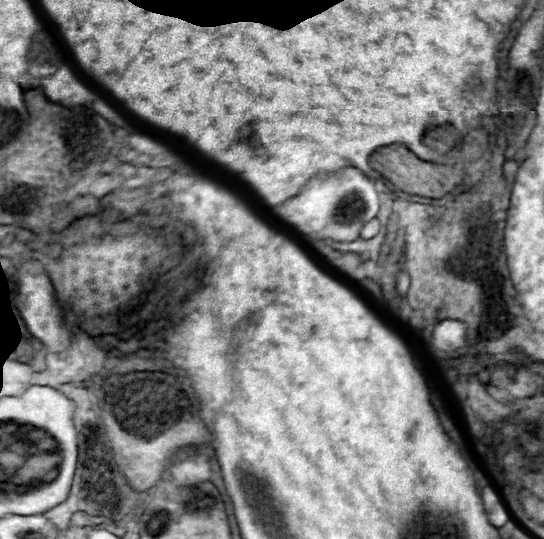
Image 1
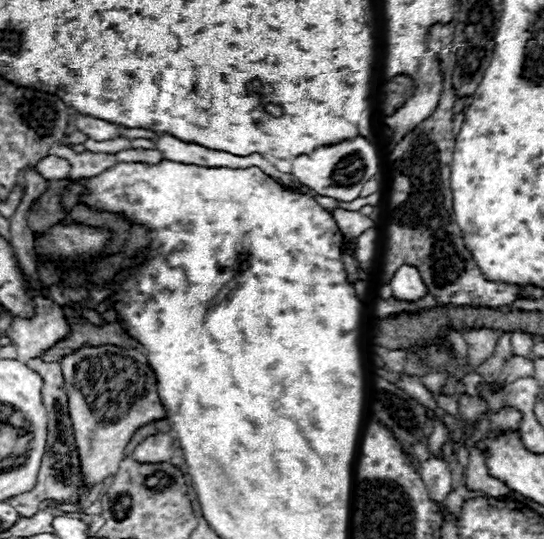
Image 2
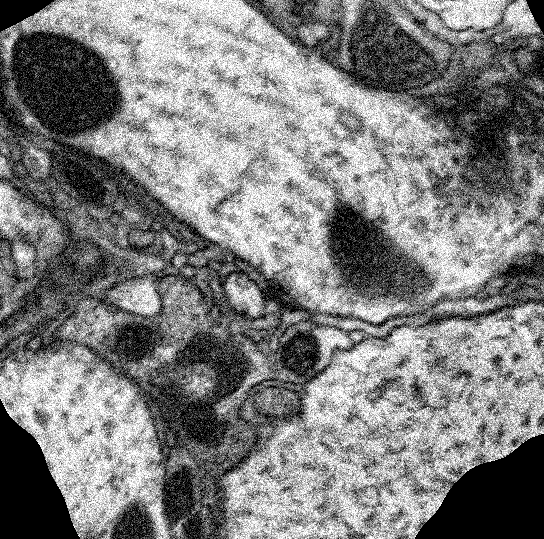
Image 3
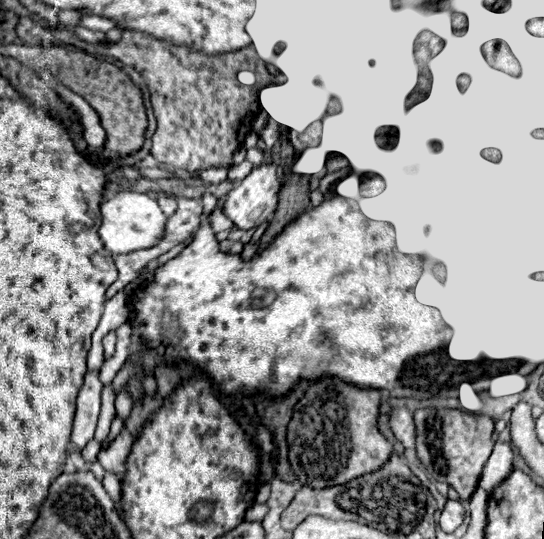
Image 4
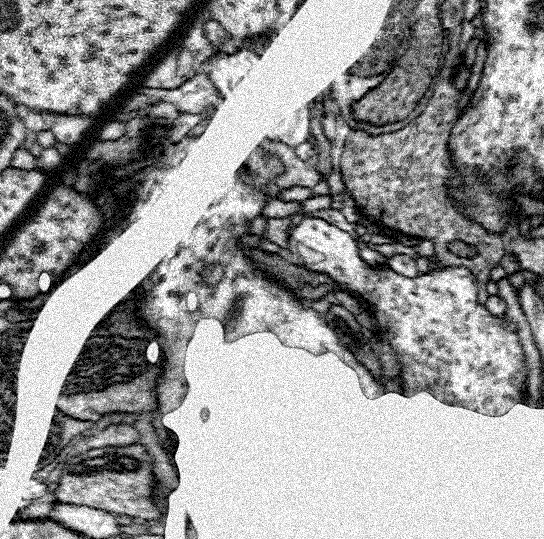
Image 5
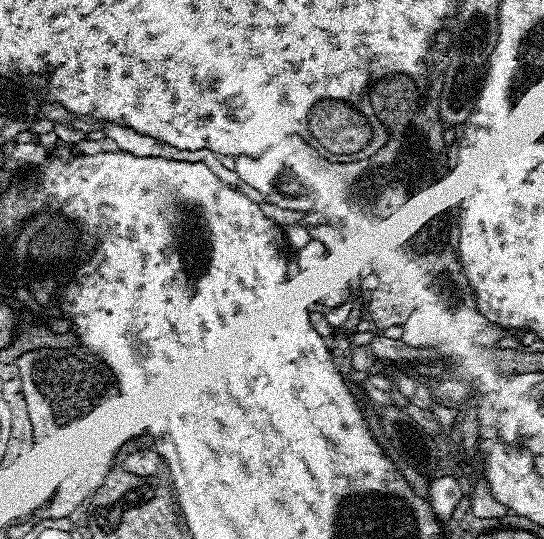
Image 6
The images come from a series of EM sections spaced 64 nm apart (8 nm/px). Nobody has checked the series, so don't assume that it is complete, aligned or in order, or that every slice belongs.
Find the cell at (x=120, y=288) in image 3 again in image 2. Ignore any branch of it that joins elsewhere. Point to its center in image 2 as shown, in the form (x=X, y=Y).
(x=408, y=285)

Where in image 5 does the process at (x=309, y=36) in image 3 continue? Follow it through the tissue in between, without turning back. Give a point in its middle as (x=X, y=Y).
(x=120, y=435)

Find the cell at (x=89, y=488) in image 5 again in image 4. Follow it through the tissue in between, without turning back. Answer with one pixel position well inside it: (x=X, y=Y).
(x=459, y=440)

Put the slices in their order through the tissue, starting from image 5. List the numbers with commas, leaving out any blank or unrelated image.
5, 4, 1, 2, 6, 3

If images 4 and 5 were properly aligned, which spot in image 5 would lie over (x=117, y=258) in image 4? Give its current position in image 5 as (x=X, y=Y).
(x=197, y=81)

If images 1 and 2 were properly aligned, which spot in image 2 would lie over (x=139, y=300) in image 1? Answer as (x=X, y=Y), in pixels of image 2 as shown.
(x=109, y=276)

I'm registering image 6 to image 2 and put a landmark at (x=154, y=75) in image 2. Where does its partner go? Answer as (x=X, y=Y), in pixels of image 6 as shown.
(x=121, y=69)

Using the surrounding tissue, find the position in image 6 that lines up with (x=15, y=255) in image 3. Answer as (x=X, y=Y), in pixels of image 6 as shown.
(x=517, y=424)

